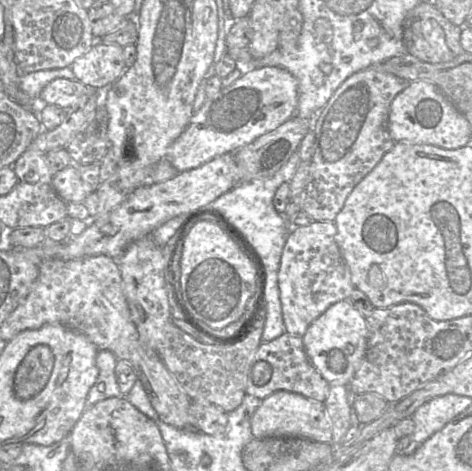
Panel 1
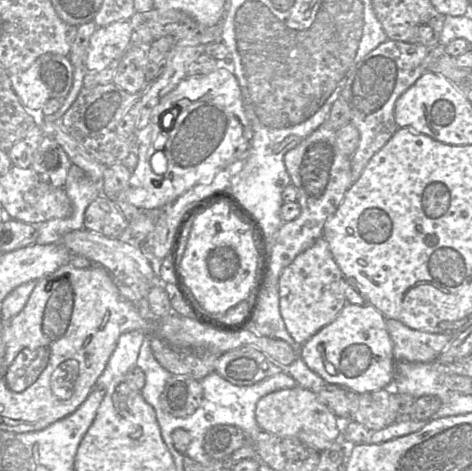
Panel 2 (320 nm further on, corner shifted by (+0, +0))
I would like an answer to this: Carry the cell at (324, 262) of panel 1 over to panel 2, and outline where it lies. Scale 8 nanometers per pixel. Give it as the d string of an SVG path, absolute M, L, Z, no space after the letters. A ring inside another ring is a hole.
M323 237L299 254L282 271L278 281L280 314L296 343L303 345L320 329L330 324L347 304L343 279L344 276Z

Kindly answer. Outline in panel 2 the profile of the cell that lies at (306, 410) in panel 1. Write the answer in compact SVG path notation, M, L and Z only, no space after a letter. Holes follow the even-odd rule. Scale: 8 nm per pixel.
M299 385L261 397L256 405L255 417L263 431L277 436L297 438L319 452L329 448L336 441L342 441L336 415L318 400L313 391Z

